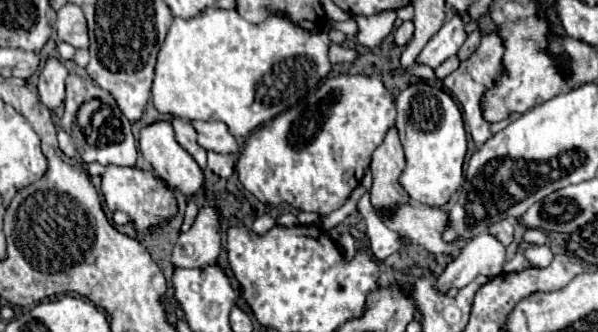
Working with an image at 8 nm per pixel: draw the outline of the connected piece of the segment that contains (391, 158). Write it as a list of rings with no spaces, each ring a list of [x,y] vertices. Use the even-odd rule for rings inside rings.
[[[391,127],[383,143],[375,149],[371,161],[373,187],[371,187],[371,205],[379,209],[389,209],[393,205],[409,203],[409,195],[401,189],[397,177],[405,169],[403,145],[397,133],[397,127]]]

